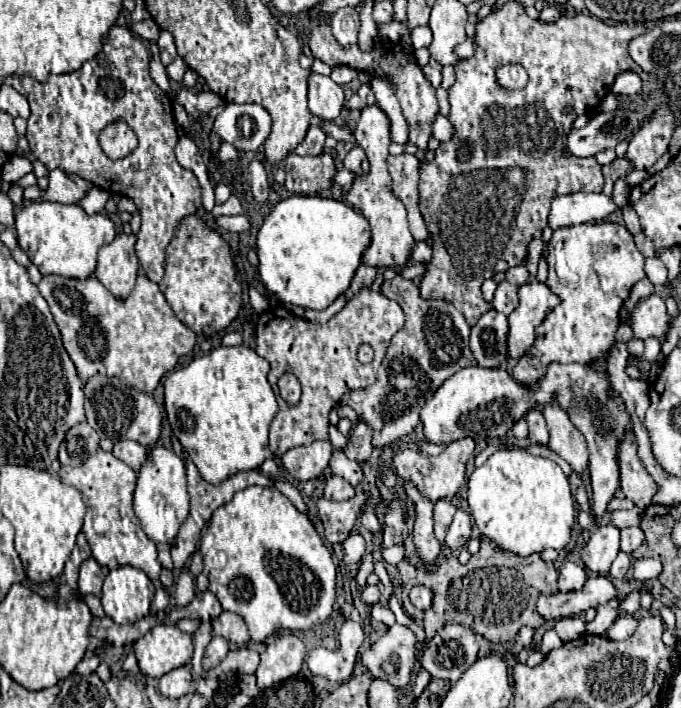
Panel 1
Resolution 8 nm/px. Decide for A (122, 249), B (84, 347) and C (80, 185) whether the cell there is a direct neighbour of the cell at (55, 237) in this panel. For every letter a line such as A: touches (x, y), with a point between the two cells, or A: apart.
A: touches (98, 253)
B: touches (67, 277)
C: touches (50, 200)

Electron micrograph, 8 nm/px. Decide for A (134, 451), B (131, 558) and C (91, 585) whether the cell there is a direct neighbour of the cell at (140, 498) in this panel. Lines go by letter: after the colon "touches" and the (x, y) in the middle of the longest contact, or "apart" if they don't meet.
A: touches (144, 461)
B: touches (137, 516)
C: apart

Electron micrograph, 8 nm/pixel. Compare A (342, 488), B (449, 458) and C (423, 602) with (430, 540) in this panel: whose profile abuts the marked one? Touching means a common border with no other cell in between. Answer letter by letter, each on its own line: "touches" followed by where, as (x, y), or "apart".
A: apart
B: touches (420, 491)
C: apart

